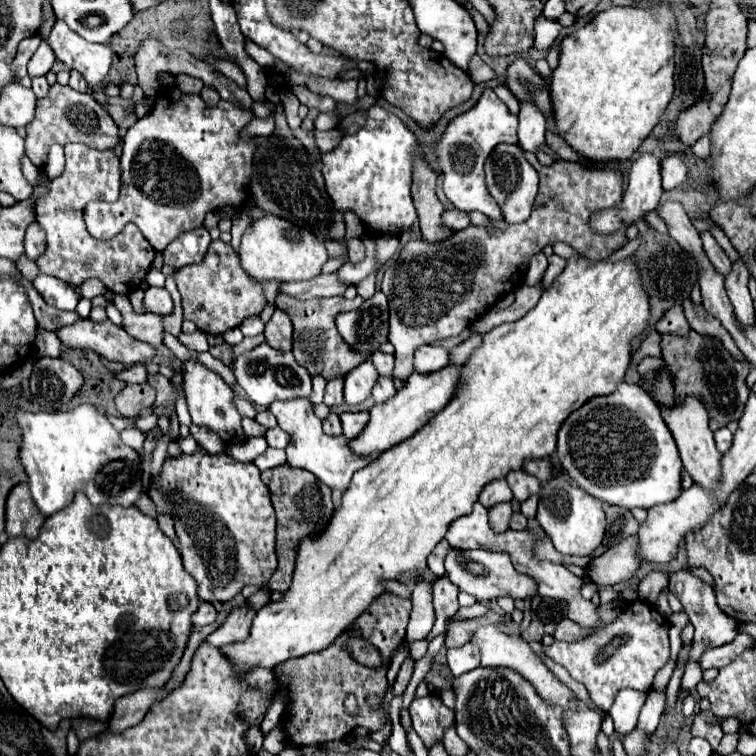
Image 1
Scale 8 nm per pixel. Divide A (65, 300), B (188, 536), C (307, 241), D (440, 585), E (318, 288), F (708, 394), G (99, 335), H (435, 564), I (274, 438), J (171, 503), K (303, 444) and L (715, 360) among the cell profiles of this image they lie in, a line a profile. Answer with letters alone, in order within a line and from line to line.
A
B J
C
D
E
F L
G
H
I
K

